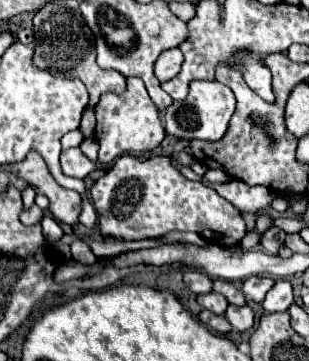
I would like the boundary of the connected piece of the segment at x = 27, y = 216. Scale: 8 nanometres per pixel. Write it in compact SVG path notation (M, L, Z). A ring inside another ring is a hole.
M32 204L32 208L24 208L24 210L20 212L20 222L22 222L24 226L32 226L32 224L40 222L42 216L44 216L44 212L42 212L36 204Z

